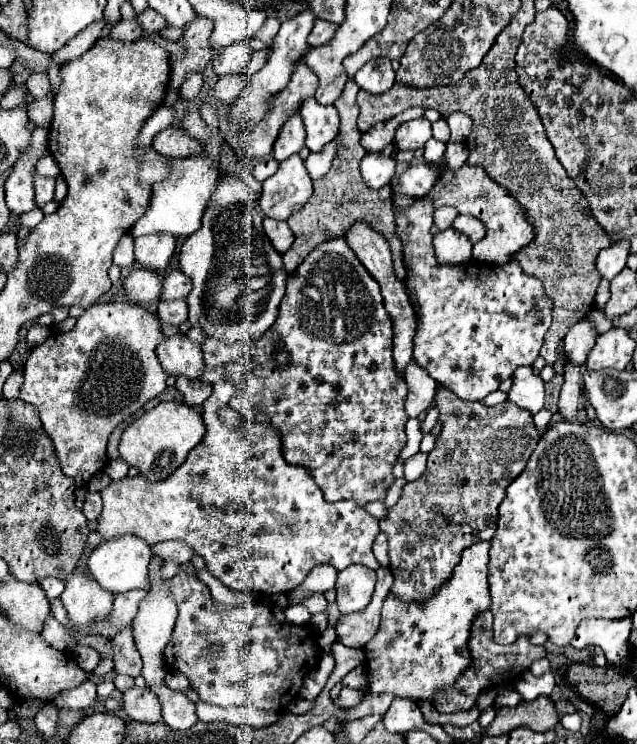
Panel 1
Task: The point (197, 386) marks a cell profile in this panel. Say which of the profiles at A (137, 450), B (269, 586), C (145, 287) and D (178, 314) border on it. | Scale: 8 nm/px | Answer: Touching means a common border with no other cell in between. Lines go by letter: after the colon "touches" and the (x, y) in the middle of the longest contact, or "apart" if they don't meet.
A: touches (190, 404)
B: touches (208, 397)
C: apart
D: apart

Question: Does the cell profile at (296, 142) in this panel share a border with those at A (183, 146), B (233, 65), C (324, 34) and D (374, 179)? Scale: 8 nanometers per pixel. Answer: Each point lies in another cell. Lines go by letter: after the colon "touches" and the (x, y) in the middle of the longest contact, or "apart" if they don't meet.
A: apart
B: apart
C: apart
D: apart

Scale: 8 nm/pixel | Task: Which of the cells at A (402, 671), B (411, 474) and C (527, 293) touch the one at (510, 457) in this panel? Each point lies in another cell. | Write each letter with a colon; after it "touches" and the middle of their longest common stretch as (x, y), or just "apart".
A: touches (443, 584)
B: touches (423, 472)
C: touches (456, 394)

